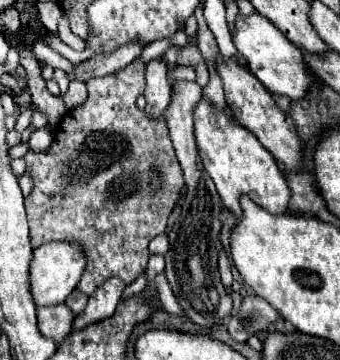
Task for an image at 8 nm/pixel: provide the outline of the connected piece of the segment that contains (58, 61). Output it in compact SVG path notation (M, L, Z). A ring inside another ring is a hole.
M37 39L37 41L33 43L31 51L33 51L35 59L37 59L41 65L49 65L49 67L53 67L53 69L63 69L63 71L71 71L71 69L73 69L73 63L71 63L71 61L67 61L65 57L61 57L55 49L51 49L51 47L49 47L45 41L41 41L41 39Z

